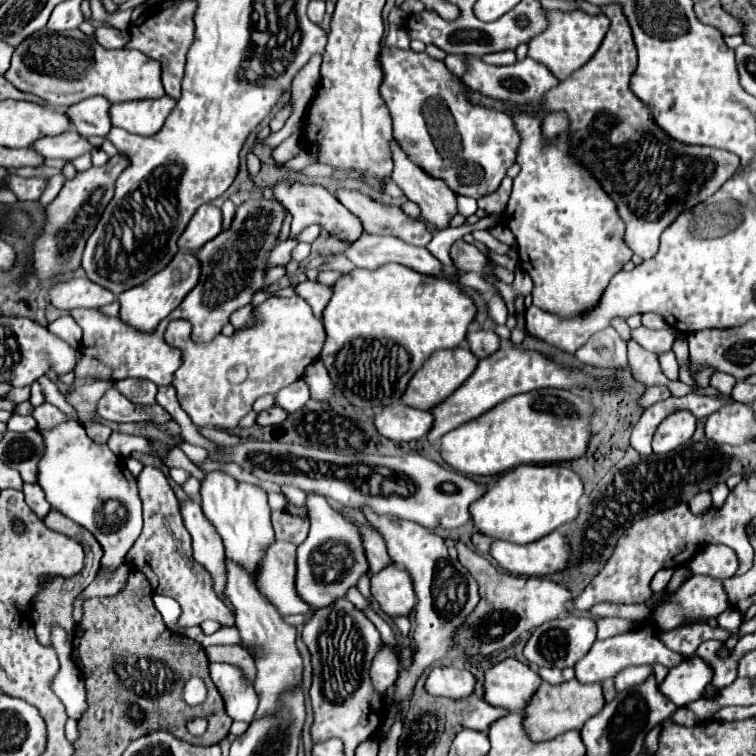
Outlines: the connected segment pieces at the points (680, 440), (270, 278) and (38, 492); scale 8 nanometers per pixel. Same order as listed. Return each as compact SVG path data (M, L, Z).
M680 409L680 411L670 413L658 425L658 429L654 433L654 441L652 441L654 453L656 455L668 453L668 451L674 451L676 447L684 445L686 441L690 441L694 427L696 427L696 417L690 411Z
M276 266L269 268L265 271L265 285L262 290L268 286L274 284L275 282L280 281L286 275L286 266Z
M24 483L24 501L42 519L50 511L50 503L44 499L44 491L36 483Z

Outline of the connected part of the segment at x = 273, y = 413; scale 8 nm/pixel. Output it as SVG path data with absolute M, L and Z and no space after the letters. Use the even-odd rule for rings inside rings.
M270 407L270 409L266 409L266 411L262 411L258 417L256 417L256 425L262 425L262 427L266 427L266 425L278 425L278 423L282 423L284 419L286 419L286 411L284 409L280 409L280 407Z

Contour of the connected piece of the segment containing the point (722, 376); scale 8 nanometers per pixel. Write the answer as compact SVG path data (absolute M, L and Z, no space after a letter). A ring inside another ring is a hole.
M714 373L710 379L710 387L714 387L716 391L720 391L722 395L730 395L732 389L736 385L736 379L726 375L726 373Z

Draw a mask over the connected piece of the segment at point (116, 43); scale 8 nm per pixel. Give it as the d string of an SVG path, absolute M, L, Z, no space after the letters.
M96 27L94 37L106 49L122 49L128 43L128 31L118 31L114 27Z

